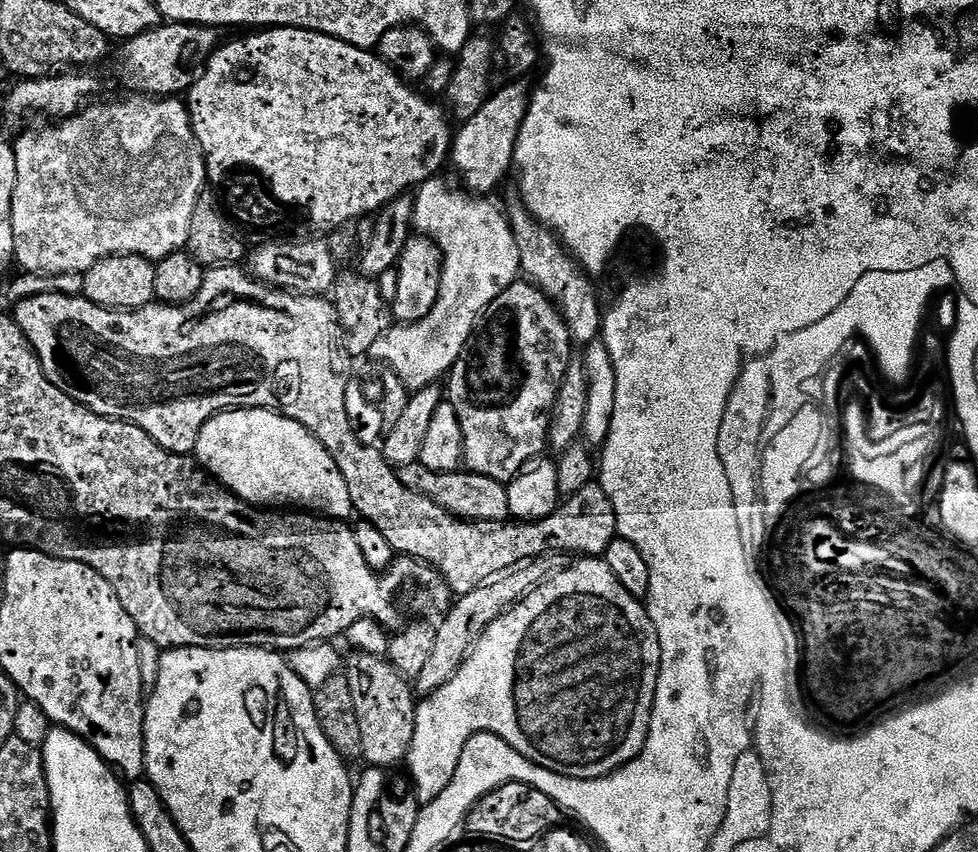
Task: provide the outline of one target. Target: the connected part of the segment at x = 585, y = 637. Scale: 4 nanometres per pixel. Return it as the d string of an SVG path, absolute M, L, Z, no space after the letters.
M580 558L569 563L567 568L560 569L551 580L547 580L540 588L535 588L521 604L515 604L506 614L498 617L488 627L486 634L482 634L479 642L472 647L472 652L466 658L466 662L442 686L431 696L425 696L416 705L416 725L414 726L414 738L408 751L406 768L412 771L412 780L416 783L415 799L421 805L434 802L446 786L450 786L450 778L454 778L454 770L458 770L458 762L462 758L462 750L466 742L479 732L489 732L498 738L502 738L522 758L550 770L554 774L562 774L566 778L578 778L579 780L593 780L608 776L611 772L617 772L622 766L635 760L636 755L644 749L644 743L648 737L648 727L652 721L652 704L656 700L656 687L658 686L658 674L660 673L660 643L658 642L658 630L654 630L654 622L650 618L647 607L634 594L630 594L625 586L614 576L614 572L604 558Z

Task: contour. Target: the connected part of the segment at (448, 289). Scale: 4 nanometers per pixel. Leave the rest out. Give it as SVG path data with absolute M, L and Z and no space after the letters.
M433 178L420 185L414 196L412 222L415 231L421 236L434 240L444 256L440 297L434 310L430 310L428 317L422 322L389 328L388 332L382 334L382 338L378 338L378 342L374 342L374 346L370 346L368 351L368 356L376 359L380 364L385 364L383 367L393 372L403 382L409 393L420 392L423 388L439 385L451 373L458 358L464 355L469 347L484 311L492 305L494 298L498 298L498 294L502 294L502 290L517 283L521 275L520 251L514 242L508 216L500 213L491 204L491 199L477 198L459 187L456 188L447 188L440 178Z

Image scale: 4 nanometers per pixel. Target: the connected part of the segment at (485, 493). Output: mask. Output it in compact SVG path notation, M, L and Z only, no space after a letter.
M420 463L411 464L409 468L401 468L398 472L402 486L406 490L414 490L414 494L425 496L442 506L459 520L469 522L484 522L480 520L496 520L492 522L504 522L509 519L508 514L508 489L503 483L487 480L485 476L479 476L467 470L458 472L431 472Z

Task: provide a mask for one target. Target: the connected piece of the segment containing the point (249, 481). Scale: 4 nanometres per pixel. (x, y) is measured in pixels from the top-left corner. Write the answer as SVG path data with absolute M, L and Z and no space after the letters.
M234 408L231 412L219 412L217 416L211 416L206 422L206 426L202 426L202 430L198 434L194 456L199 467L203 468L216 483L224 485L228 491L234 493L245 504L263 506L268 510L276 510L284 506L280 504L289 504L292 507L289 509L307 510L312 514L340 514L336 512L349 511L350 501L346 490L346 478L342 478L342 470L338 470L334 458L330 458L330 454L324 449L322 442L318 442L318 438L314 438L298 422L294 422L278 412L271 412L269 408Z

